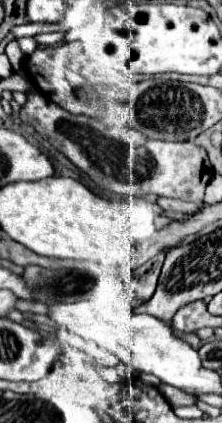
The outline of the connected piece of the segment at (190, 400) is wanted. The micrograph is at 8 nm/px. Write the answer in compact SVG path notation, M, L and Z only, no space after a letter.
M160 385L158 389L164 393L166 401L168 401L172 407L182 407L182 405L194 405L194 403L198 403L198 399L196 399L194 395L188 395L188 393L184 393L184 391L176 389L176 387Z

